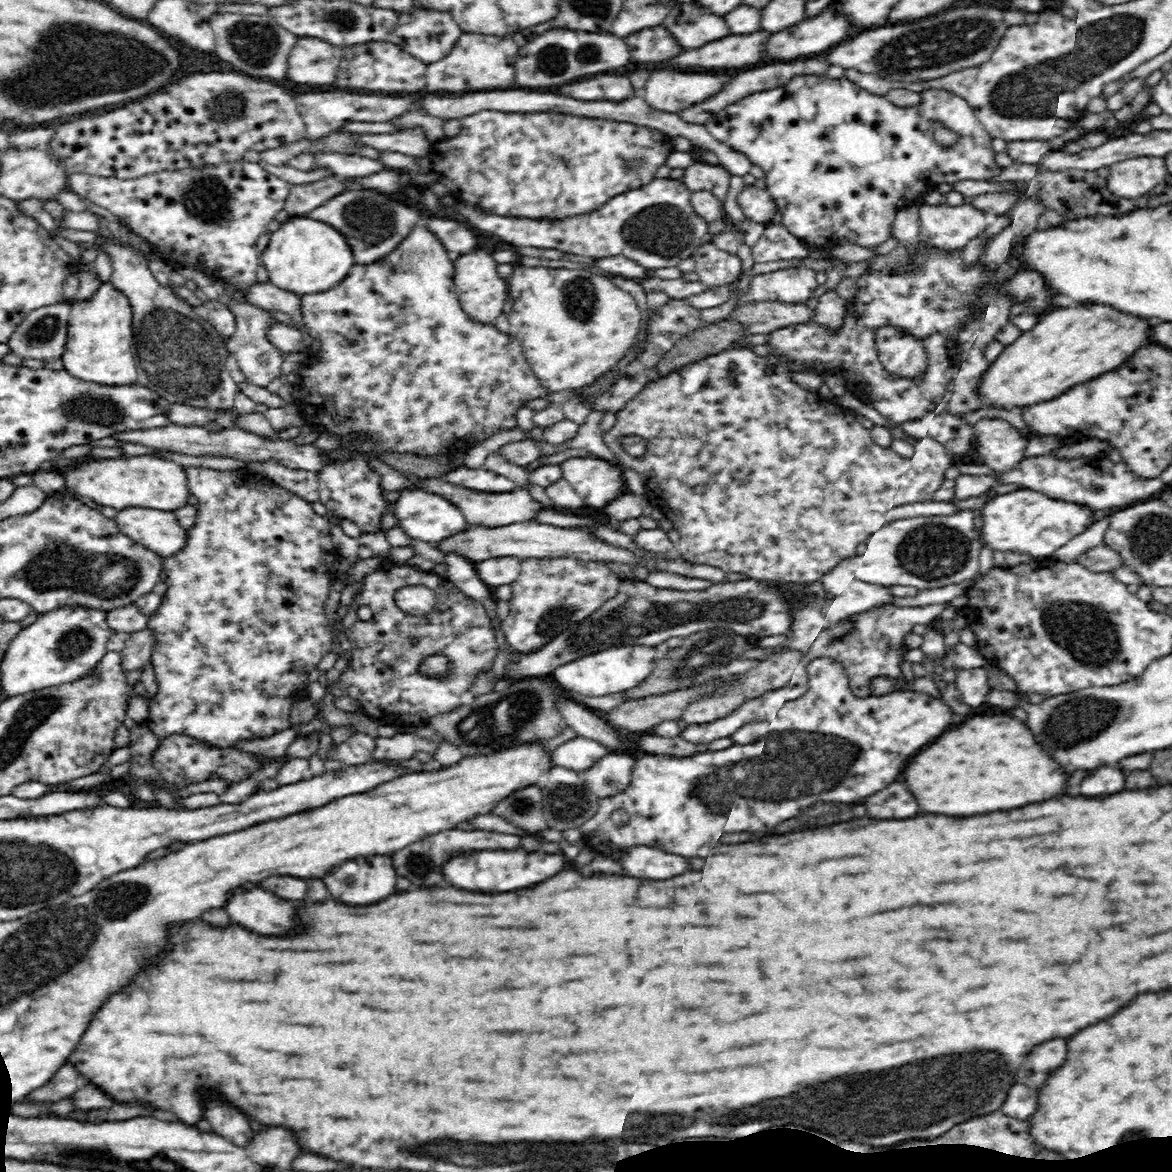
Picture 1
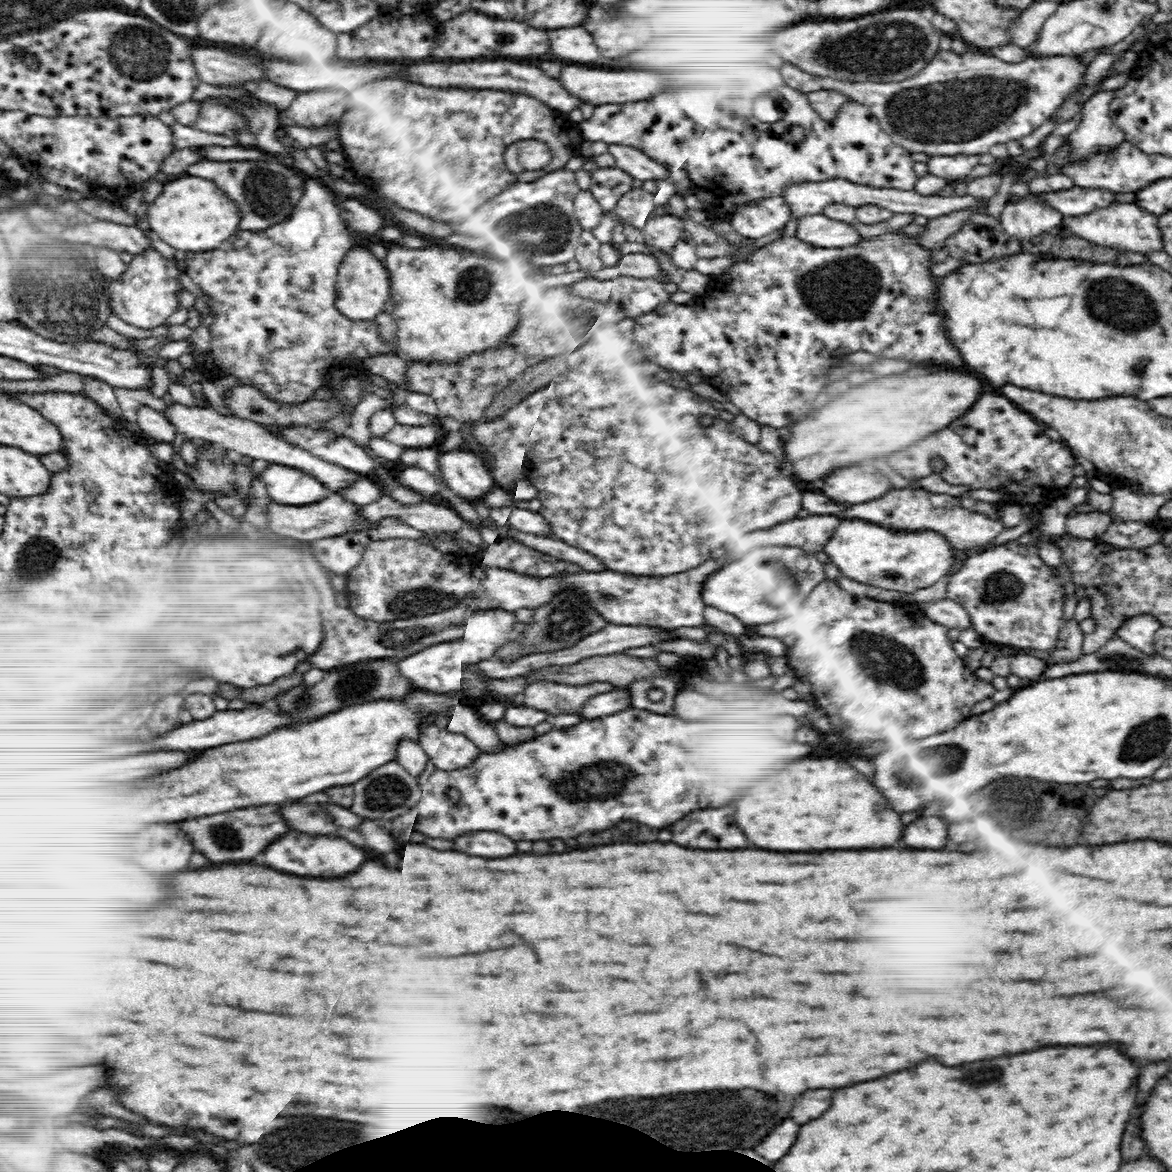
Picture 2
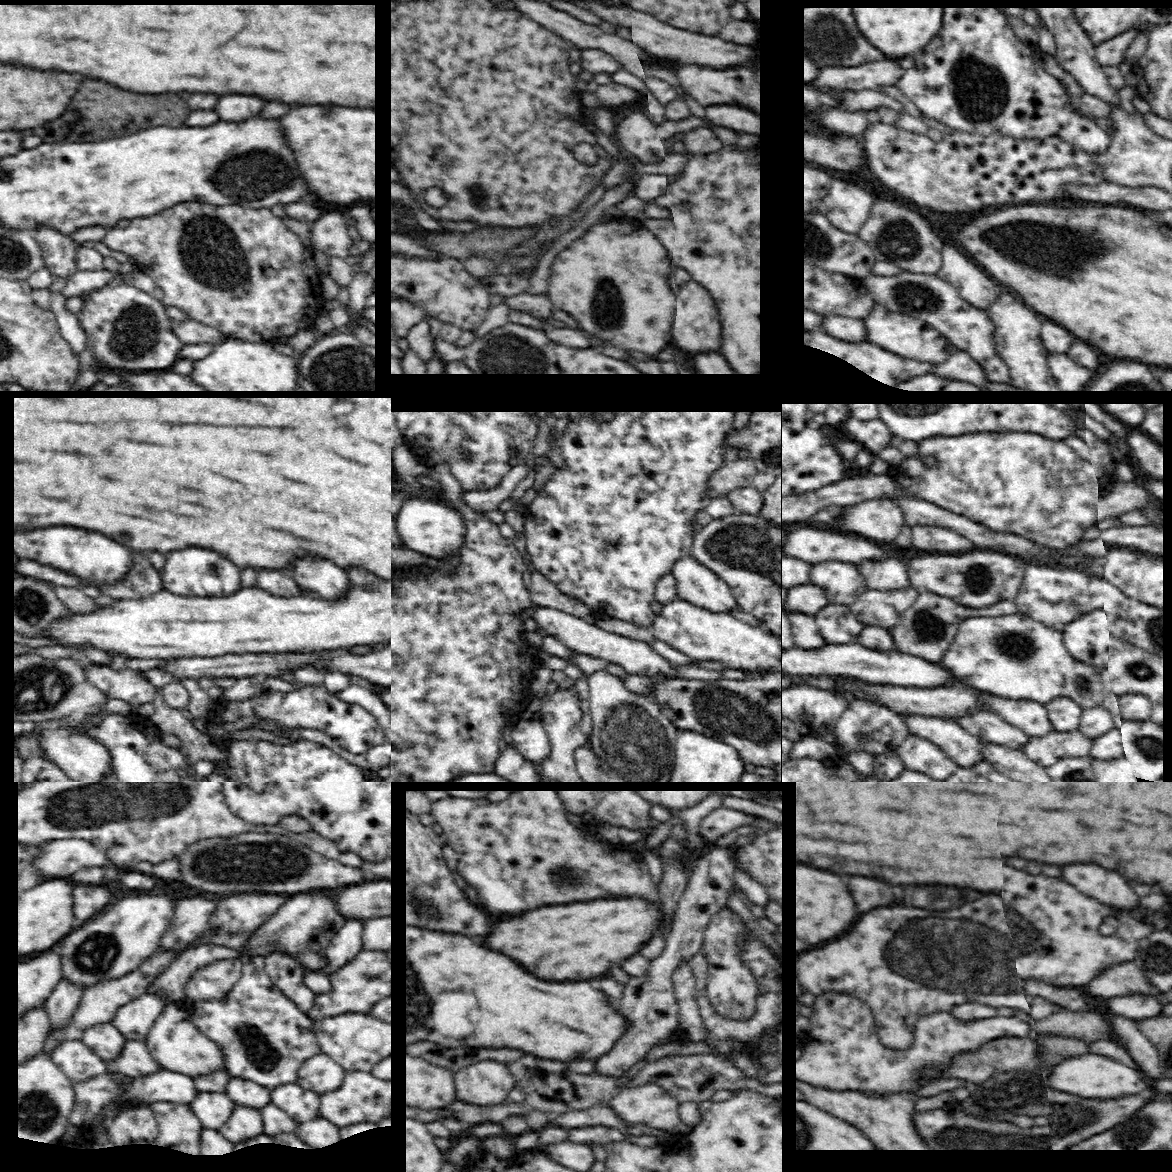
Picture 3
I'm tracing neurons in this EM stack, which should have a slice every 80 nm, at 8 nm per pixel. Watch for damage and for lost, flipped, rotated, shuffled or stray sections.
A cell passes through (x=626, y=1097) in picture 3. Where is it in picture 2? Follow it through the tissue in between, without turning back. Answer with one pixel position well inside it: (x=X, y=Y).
(x=818, y=230)

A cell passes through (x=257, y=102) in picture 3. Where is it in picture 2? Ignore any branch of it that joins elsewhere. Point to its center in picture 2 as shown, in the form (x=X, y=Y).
(x=927, y=832)

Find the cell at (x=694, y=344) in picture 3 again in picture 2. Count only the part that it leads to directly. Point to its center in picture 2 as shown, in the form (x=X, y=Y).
(x=363, y=288)

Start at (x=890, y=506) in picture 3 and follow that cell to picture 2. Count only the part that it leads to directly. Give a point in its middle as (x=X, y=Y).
(x=600, y=87)

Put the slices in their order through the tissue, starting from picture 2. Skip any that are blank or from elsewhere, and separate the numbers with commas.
2, 1, 3

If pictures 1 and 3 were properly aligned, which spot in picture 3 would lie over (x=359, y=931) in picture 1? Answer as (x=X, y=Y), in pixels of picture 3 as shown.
(x=216, y=519)

